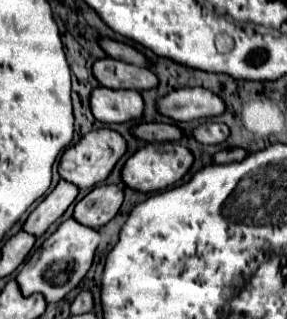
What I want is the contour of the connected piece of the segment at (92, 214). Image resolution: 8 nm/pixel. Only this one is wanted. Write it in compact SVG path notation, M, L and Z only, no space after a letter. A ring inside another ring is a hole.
M98 185L76 203L74 219L78 219L82 225L100 229L118 213L122 201L124 191L118 185ZM90 201L96 201L96 205L90 205Z

